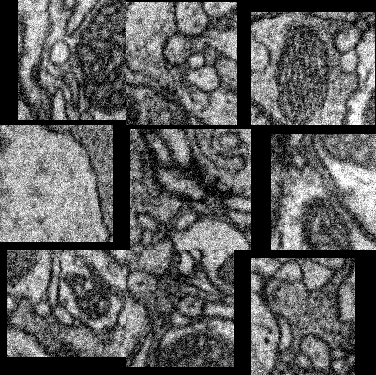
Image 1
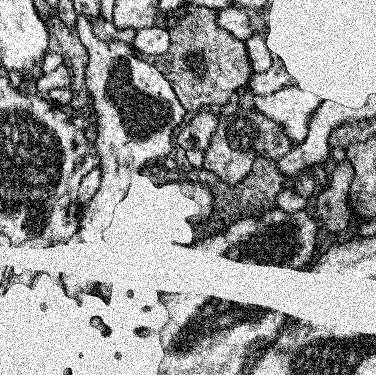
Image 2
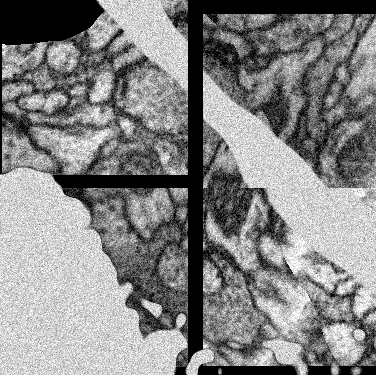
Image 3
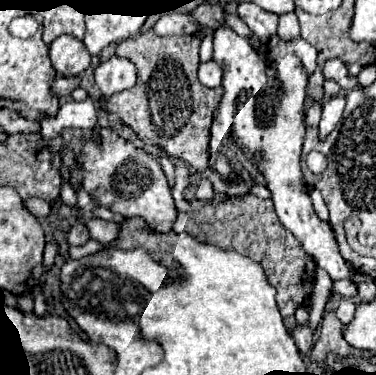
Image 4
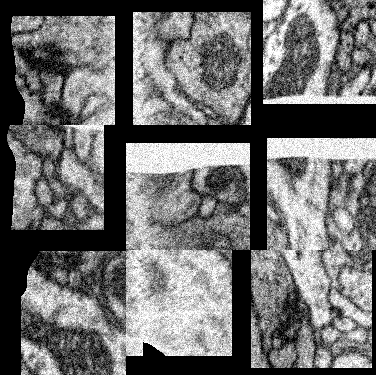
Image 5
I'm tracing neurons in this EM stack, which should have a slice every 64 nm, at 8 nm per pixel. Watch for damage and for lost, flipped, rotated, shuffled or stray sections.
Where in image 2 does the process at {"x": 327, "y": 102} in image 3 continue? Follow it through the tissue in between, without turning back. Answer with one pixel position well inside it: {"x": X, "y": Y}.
{"x": 59, "y": 79}

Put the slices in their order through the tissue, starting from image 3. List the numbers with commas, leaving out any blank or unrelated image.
3, 2, 5, 4, 1

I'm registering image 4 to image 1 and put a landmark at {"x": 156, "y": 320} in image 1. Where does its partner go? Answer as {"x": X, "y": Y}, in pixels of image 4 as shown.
{"x": 49, "y": 246}

